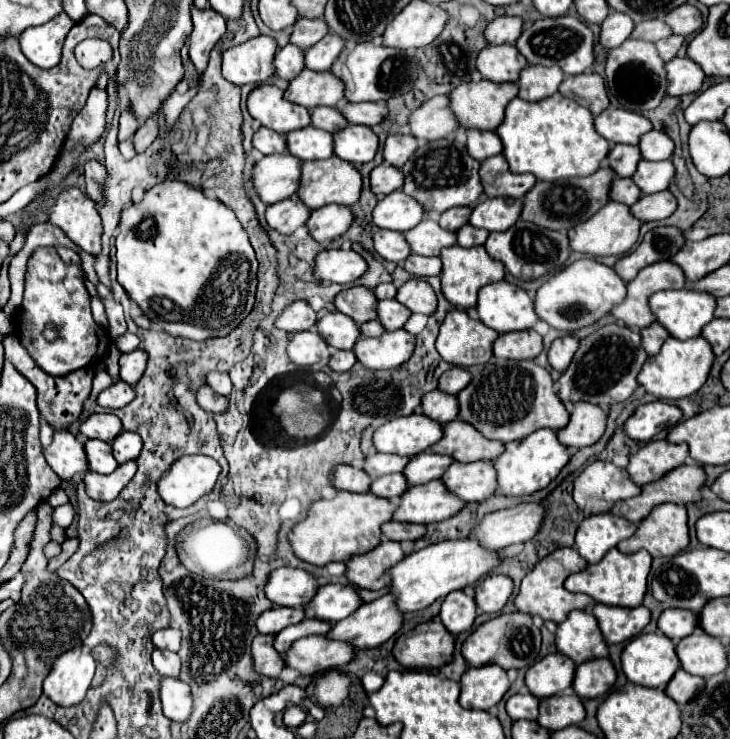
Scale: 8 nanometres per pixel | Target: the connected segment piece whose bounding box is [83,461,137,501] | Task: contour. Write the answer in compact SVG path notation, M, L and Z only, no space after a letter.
M129 461L129 463L119 465L111 475L87 471L83 477L83 483L85 483L89 497L97 501L111 501L111 499L117 499L121 489L133 479L135 471L137 471L137 463Z

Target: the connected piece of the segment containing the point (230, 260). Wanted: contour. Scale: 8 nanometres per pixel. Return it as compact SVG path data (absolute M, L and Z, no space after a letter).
M163 181L163 183L155 185L153 189L149 189L141 203L123 209L119 229L121 229L121 233L117 235L117 243L115 243L117 245L117 281L127 291L127 295L145 311L145 315L153 323L163 327L169 335L187 337L187 339L193 339L193 341L205 341L205 339L211 339L211 337L225 337L225 335L231 333L231 329L235 329L251 313L253 303L255 303L255 287L257 287L255 251L253 251L253 247L251 247L249 239L247 239L245 229L237 221L235 213L229 207L225 207L223 203L219 203L217 199L205 197L203 191L193 189L183 181Z

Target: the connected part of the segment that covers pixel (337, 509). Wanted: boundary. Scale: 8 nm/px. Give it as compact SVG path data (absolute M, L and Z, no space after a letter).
M339 491L337 497L333 499L319 499L311 505L309 515L297 523L289 535L289 541L293 545L293 551L299 559L313 563L313 565L327 565L331 561L347 561L353 555L363 555L371 549L375 549L381 541L381 525L393 519L393 513L397 509L397 503L393 501L385 501L381 497L373 497L373 493L347 493L347 491Z

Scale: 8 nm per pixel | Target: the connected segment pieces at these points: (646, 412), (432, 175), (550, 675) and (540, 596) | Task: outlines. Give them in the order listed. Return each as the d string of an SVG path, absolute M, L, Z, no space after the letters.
M653 401L639 405L625 423L625 433L635 441L651 441L661 429L659 425L675 425L683 417L681 409L665 401Z
M439 139L431 143L423 143L413 157L401 167L405 175L403 191L417 199L427 211L447 211L459 205L475 205L483 193L479 181L479 161L475 161L465 145L449 139Z
M551 653L527 671L527 689L539 699L559 695L561 691L571 687L575 669L577 665L569 657L561 653Z
M557 549L551 555L547 555L543 561L539 561L535 565L535 569L531 573L527 573L527 577L521 583L519 595L515 597L515 607L521 613L527 615L539 615L543 621L553 621L553 623L561 623L567 619L567 615L575 609L585 611L589 605L593 605L593 601L587 595L579 595L579 593L569 593L563 583L571 573L579 573L587 567L587 563L579 557L579 553L575 549Z

